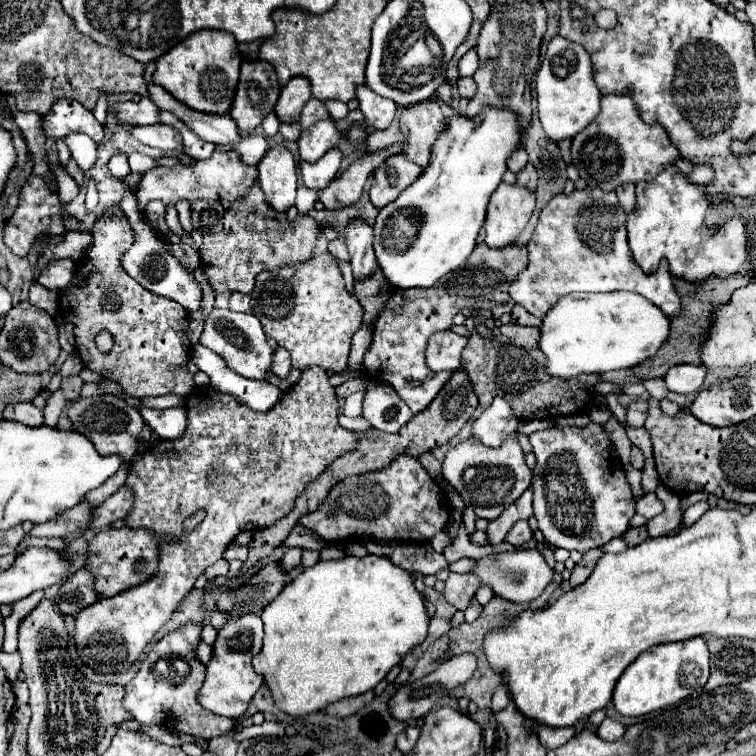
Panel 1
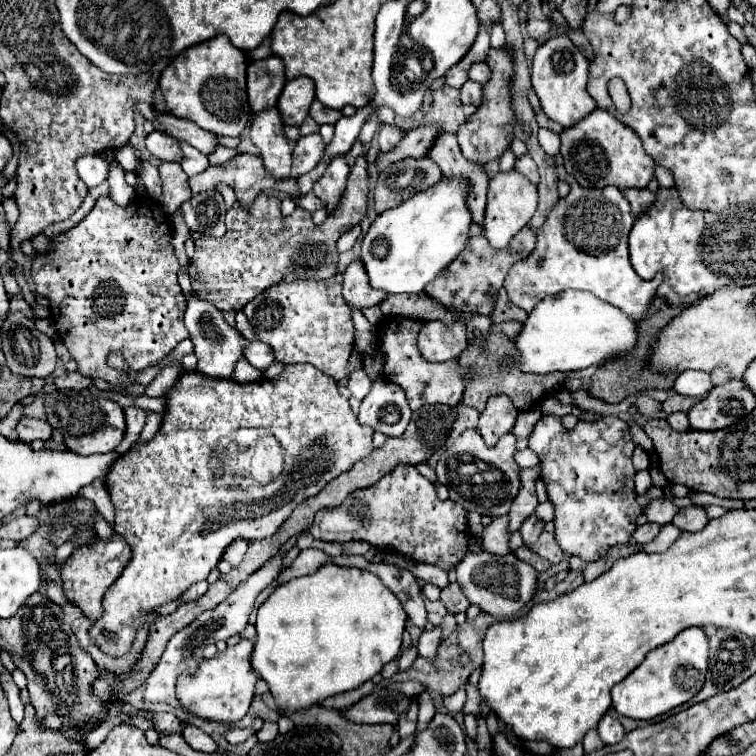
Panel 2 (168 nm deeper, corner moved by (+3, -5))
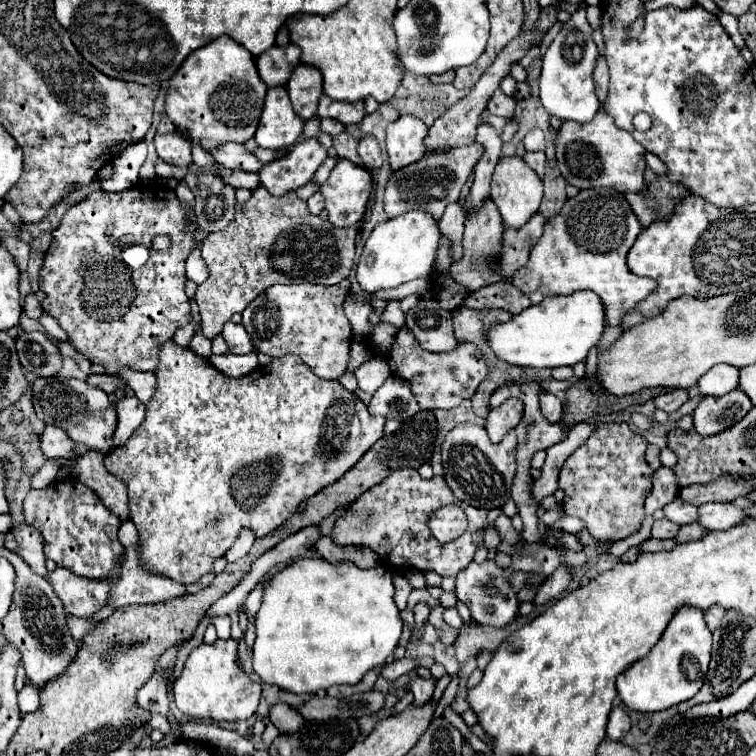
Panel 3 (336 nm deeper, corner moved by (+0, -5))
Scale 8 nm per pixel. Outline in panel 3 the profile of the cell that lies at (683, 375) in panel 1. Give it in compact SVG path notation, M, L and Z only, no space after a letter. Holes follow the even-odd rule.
M716 365L698 379L696 387L702 395L712 395L712 397L726 395L728 391L738 387L738 369L730 365Z

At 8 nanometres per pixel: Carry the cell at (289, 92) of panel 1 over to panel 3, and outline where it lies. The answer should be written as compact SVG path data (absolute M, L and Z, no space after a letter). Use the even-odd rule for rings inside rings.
M300 65L294 69L288 85L288 95L292 101L292 109L294 113L302 119L308 121L316 115L316 107L318 107L318 99L322 95L322 77L318 69Z

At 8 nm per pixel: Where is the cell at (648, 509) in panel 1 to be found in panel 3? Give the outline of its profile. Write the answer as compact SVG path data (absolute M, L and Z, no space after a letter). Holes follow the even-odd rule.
M676 497L674 501L670 501L664 507L664 515L666 515L666 519L670 519L678 525L686 525L686 523L694 523L698 519L698 509L694 505L684 503L680 497Z

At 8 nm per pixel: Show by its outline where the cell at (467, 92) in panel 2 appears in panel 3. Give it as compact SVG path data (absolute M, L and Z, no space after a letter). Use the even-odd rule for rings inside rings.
M500 89L488 99L488 107L486 107L492 115L500 115L500 117L512 117L514 115L514 99L504 95Z

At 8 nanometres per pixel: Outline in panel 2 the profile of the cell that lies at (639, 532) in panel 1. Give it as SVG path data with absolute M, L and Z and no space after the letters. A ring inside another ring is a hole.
M645 523L633 533L633 539L637 543L649 543L649 541L653 541L657 537L659 529L661 529L661 525L657 525L657 523Z

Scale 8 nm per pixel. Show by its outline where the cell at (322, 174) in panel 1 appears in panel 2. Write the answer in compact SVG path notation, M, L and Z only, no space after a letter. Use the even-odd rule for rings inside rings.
M335 157L329 167L325 177L321 177L315 183L315 195L323 201L323 207L327 211L327 215L333 215L341 203L341 197L345 193L345 185L347 185L347 177L349 177L349 163L345 157Z

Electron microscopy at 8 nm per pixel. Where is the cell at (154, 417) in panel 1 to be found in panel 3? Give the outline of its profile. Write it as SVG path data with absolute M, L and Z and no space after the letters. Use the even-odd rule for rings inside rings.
M124 397L122 401L116 403L116 413L118 413L118 427L114 433L114 445L124 445L128 437L144 423L144 405L138 403L136 397Z

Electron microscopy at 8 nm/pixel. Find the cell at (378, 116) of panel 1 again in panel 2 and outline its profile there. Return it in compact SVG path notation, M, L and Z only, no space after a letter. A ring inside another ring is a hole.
M383 123L381 125L381 129L379 129L379 145L381 145L381 151L391 151L401 139L403 139L403 133L397 131L393 125L389 125L389 123Z

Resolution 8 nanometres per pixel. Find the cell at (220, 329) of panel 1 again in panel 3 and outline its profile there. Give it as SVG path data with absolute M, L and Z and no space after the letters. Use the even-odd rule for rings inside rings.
M144 141L132 143L128 149L124 149L124 153L120 153L120 157L116 157L114 161L116 171L110 179L102 181L102 189L104 191L124 191L124 189L136 187L138 169L144 161L146 161L146 143Z

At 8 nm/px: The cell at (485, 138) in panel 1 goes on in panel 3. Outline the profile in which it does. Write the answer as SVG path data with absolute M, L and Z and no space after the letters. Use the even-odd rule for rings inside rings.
M408 211L384 223L378 223L370 233L364 251L356 267L356 279L366 293L380 289L392 289L414 279L426 279L436 269L436 257L440 249L440 227L430 213Z

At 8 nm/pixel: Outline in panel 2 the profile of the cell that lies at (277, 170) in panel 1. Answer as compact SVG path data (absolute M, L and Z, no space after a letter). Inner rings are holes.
M277 107L255 113L251 121L251 141L261 151L267 171L277 179L291 175L291 147L283 127L285 123L281 121Z

